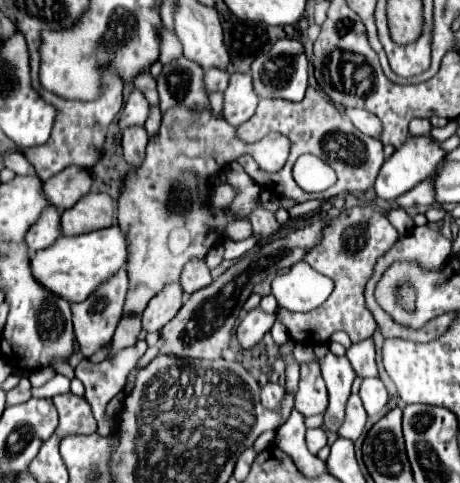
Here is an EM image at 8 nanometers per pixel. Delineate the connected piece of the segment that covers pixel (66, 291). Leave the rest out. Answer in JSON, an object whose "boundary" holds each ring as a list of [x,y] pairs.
{"boundary":[[[119,226],[95,230],[79,236],[61,236],[53,248],[45,248],[31,258],[33,274],[45,288],[59,294],[69,302],[81,302],[91,296],[101,284],[113,278],[121,268],[127,268],[129,260],[129,244],[127,236]]]}

